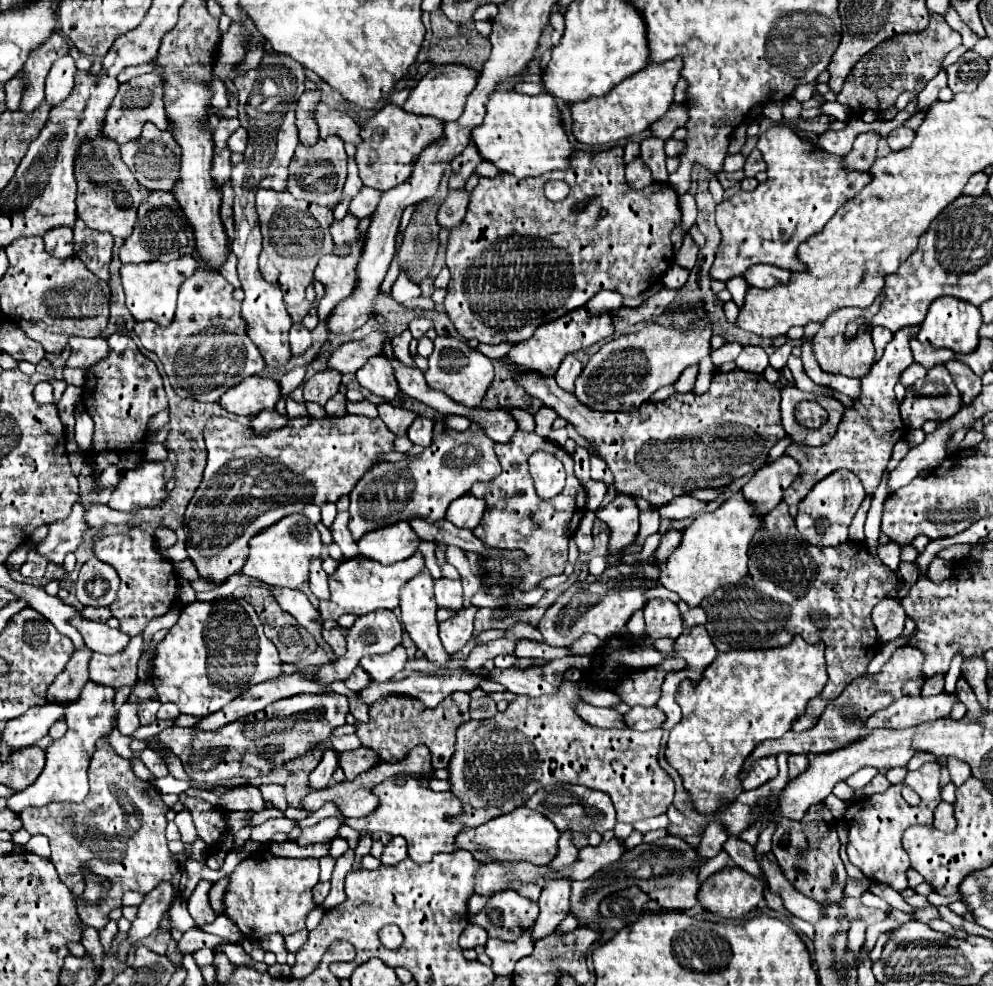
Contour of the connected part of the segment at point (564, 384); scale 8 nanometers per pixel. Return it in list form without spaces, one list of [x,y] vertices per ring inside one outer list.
[[[568,355],[568,357],[562,361],[560,369],[556,371],[554,379],[558,381],[558,385],[560,385],[562,389],[572,391],[572,387],[574,387],[574,383],[576,383],[576,379],[580,377],[580,371],[582,371],[582,369],[584,369],[582,363],[580,363],[574,355]]]

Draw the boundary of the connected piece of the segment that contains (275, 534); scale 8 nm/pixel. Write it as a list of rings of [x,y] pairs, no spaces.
[[[300,513],[288,515],[278,523],[274,523],[272,527],[258,533],[256,537],[252,537],[250,555],[242,573],[254,579],[260,579],[264,583],[296,589],[308,581],[310,559],[320,557],[320,553],[322,553],[322,539],[318,529],[312,523],[308,523],[308,519]]]

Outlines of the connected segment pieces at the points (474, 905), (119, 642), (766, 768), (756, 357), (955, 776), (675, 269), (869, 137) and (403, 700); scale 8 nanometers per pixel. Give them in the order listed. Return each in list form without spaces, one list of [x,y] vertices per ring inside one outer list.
[[[472,895],[468,899],[468,913],[470,913],[470,917],[476,915],[476,913],[480,913],[480,909],[484,909],[484,903],[488,899],[492,899],[492,895]]]
[[[76,615],[72,619],[72,625],[82,633],[86,645],[96,651],[96,653],[106,653],[106,655],[116,655],[124,651],[124,647],[130,641],[130,635],[124,635],[120,629],[112,629],[106,623],[94,623],[86,621],[84,617]]]
[[[776,757],[758,759],[758,761],[750,767],[748,775],[742,779],[742,787],[744,787],[746,791],[752,791],[752,789],[760,787],[762,783],[766,783],[768,779],[772,779],[772,777],[776,777],[776,775],[778,775]]]
[[[750,345],[744,347],[742,353],[736,359],[736,367],[744,369],[744,371],[752,371],[752,373],[762,373],[768,365],[768,355],[762,347],[758,345]]]
[[[956,757],[948,759],[948,771],[950,771],[950,779],[954,781],[956,787],[962,785],[970,777],[970,767],[966,763],[962,763],[960,759],[956,759]]]
[[[674,263],[666,273],[664,273],[664,277],[662,277],[662,283],[664,283],[664,287],[674,287],[674,289],[680,289],[684,283],[686,283],[686,279],[688,279],[688,269],[684,269],[684,267],[680,267],[678,263]]]
[[[870,131],[870,133],[860,133],[854,141],[854,149],[846,157],[846,165],[858,171],[868,171],[872,163],[876,161],[876,145],[880,141],[880,135]]]
[[[454,693],[446,697],[438,707],[428,709],[418,699],[408,699],[406,695],[388,695],[388,699],[378,699],[374,705],[370,705],[368,723],[354,721],[356,737],[362,741],[364,747],[378,751],[380,759],[388,763],[404,759],[412,747],[424,743],[432,753],[434,769],[446,769],[456,749],[456,731],[464,721],[470,719],[466,705],[462,709],[456,707],[460,699],[462,703],[470,701],[470,697],[466,697],[464,693]]]

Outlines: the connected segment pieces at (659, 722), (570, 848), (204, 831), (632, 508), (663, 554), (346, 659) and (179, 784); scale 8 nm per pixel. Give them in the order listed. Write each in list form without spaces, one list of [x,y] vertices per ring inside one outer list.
[[[639,705],[634,706],[630,709],[630,713],[624,715],[624,719],[636,731],[650,731],[664,725],[664,713],[657,706],[650,709]]]
[[[564,831],[560,835],[560,853],[556,855],[556,859],[552,859],[550,867],[558,871],[558,869],[564,869],[564,867],[570,867],[576,859],[578,859],[578,849],[572,843],[572,835],[568,835],[568,831]]]
[[[188,797],[184,803],[176,803],[172,809],[174,811],[180,811],[182,807],[186,807],[190,813],[192,813],[192,819],[194,819],[194,825],[196,825],[196,831],[198,835],[208,843],[212,845],[222,833],[226,833],[226,817],[222,813],[218,813],[210,803],[202,801],[202,799],[194,799],[194,797]]]
[[[618,493],[608,507],[604,507],[596,513],[596,517],[606,521],[610,531],[612,531],[612,541],[610,541],[612,561],[610,561],[610,565],[616,563],[614,555],[622,547],[626,547],[634,541],[634,537],[638,533],[638,527],[640,527],[638,515],[640,515],[640,511],[638,511],[638,505],[636,505],[634,497],[626,495],[626,493]]]
[[[670,529],[662,535],[662,541],[660,541],[660,547],[656,549],[656,557],[654,559],[660,559],[660,563],[666,563],[666,559],[672,555],[672,551],[676,551],[676,547],[680,545],[680,539],[682,539],[682,531],[678,529]]]
[[[372,611],[368,615],[362,615],[358,617],[358,621],[352,625],[350,629],[350,635],[346,637],[348,641],[348,651],[344,657],[340,657],[334,665],[326,663],[320,667],[318,671],[318,681],[322,685],[330,685],[332,681],[338,681],[338,679],[348,679],[348,675],[358,667],[358,661],[364,657],[364,655],[372,655],[372,653],[388,653],[392,651],[396,645],[402,643],[402,627],[400,627],[400,621],[398,617],[392,613],[392,611]]]
[[[166,775],[166,777],[162,777],[162,779],[154,779],[152,785],[154,785],[162,795],[166,795],[166,793],[176,793],[176,795],[178,795],[180,791],[186,791],[188,787],[198,787],[198,783],[196,783],[196,785],[190,785],[190,783],[186,783],[186,781],[174,779],[172,775]]]

